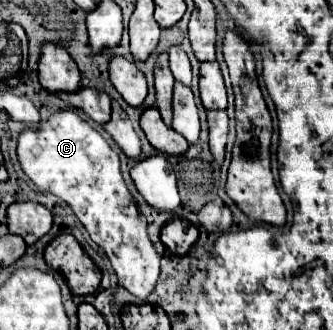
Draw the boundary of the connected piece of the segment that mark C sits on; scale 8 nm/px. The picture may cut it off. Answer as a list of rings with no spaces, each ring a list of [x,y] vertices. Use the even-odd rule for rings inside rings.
[[[59,111],[49,117],[49,121],[41,129],[25,129],[19,135],[17,157],[25,175],[41,189],[61,197],[89,231],[91,239],[107,253],[113,271],[119,277],[119,283],[135,295],[139,301],[147,301],[155,283],[159,279],[159,255],[153,243],[147,237],[147,219],[139,213],[133,195],[129,193],[121,169],[119,169],[119,155],[111,149],[111,145],[77,113],[73,111]]]

